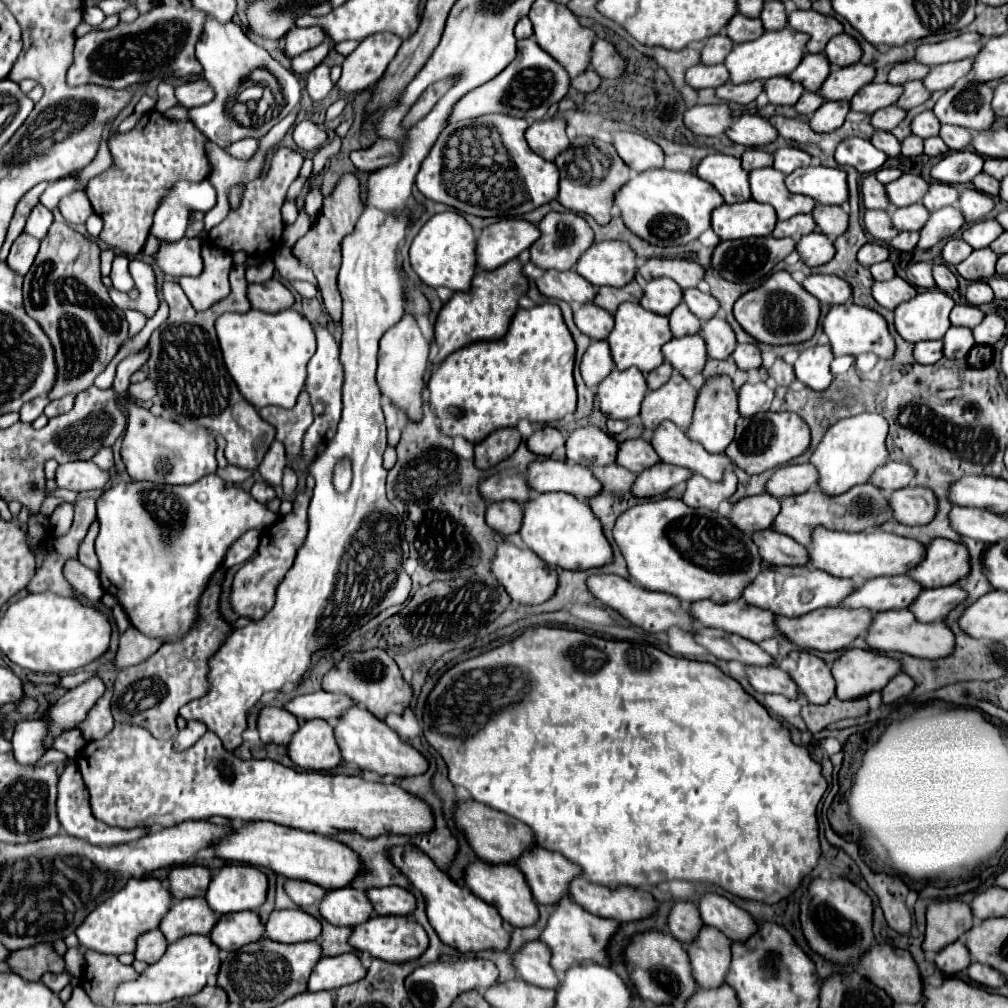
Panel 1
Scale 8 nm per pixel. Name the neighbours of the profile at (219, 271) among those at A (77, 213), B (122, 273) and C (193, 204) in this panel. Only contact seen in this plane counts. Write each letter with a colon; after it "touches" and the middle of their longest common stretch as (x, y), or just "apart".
A: apart
B: apart
C: apart

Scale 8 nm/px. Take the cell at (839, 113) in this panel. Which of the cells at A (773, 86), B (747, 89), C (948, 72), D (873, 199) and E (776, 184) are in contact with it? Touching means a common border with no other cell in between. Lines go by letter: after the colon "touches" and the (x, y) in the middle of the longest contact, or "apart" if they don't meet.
A: apart
B: apart
C: apart
D: apart
E: apart

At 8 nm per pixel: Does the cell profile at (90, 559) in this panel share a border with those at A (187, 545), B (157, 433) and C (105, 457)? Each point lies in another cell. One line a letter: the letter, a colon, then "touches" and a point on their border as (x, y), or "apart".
A: touches (99, 561)
B: apart
C: apart

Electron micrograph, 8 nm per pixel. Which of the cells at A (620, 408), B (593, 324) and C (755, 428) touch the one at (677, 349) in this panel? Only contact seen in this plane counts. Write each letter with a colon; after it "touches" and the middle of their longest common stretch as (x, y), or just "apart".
A: apart
B: apart
C: apart

